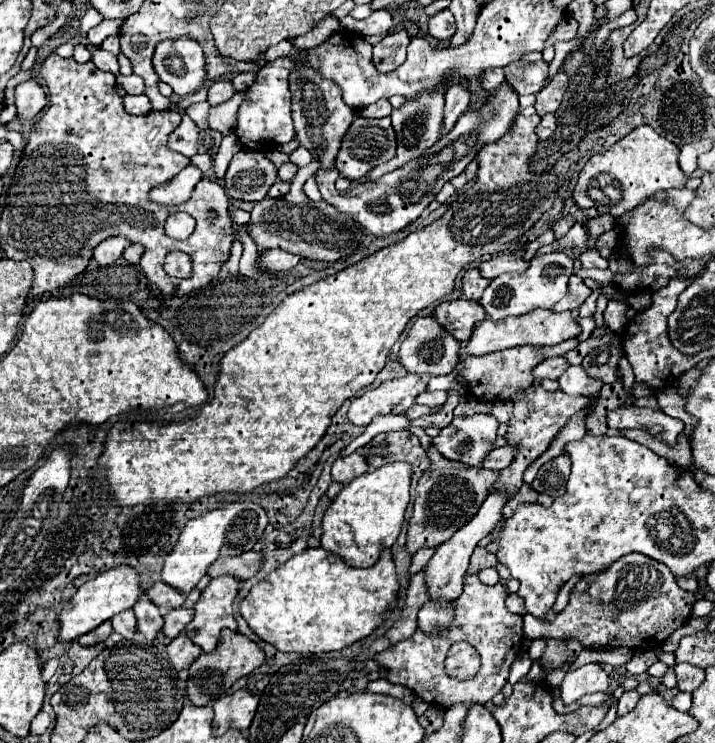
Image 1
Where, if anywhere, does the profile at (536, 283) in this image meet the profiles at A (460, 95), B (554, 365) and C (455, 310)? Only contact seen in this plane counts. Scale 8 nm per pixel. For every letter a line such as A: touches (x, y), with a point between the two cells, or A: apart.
A: apart
B: apart
C: touches (483, 308)

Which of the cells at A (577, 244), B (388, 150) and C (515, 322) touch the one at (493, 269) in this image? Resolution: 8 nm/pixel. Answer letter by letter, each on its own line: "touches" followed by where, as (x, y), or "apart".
A: apart
B: apart
C: apart

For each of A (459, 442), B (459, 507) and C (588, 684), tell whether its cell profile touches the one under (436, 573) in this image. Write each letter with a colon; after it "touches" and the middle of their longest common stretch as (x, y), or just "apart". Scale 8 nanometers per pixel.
A: apart
B: touches (463, 525)
C: apart

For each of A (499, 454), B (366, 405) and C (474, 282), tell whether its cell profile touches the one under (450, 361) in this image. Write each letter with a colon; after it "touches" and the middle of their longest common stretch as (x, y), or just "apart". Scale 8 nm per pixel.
A: apart
B: touches (416, 373)
C: apart

